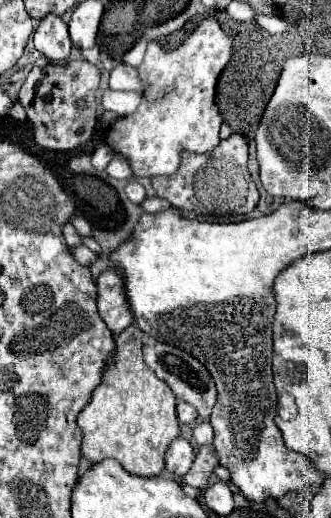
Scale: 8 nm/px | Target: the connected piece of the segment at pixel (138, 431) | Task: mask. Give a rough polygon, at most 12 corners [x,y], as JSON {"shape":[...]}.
{"shape":[[137,325],[79,413],[87,461],[163,473],[175,393]]}

